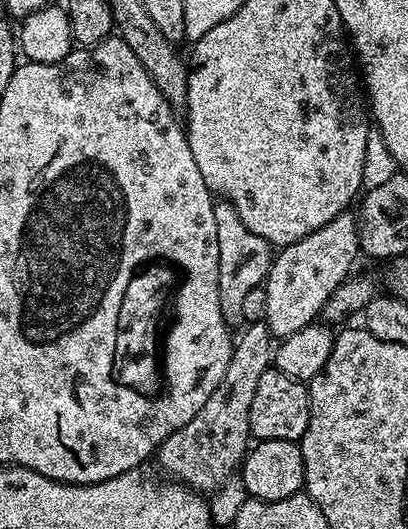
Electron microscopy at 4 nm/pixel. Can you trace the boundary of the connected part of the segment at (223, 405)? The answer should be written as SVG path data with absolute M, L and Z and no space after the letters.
M248 323L234 341L229 366L225 366L225 375L221 377L221 382L217 382L217 390L209 394L209 402L205 402L205 406L201 406L201 410L197 410L197 414L181 426L181 430L169 434L169 438L159 445L157 457L168 477L200 494L210 494L236 475L249 451L247 440L252 439L249 410L253 407L253 397L257 394L257 385L261 383L261 374L265 374L272 364L271 331L266 323Z

